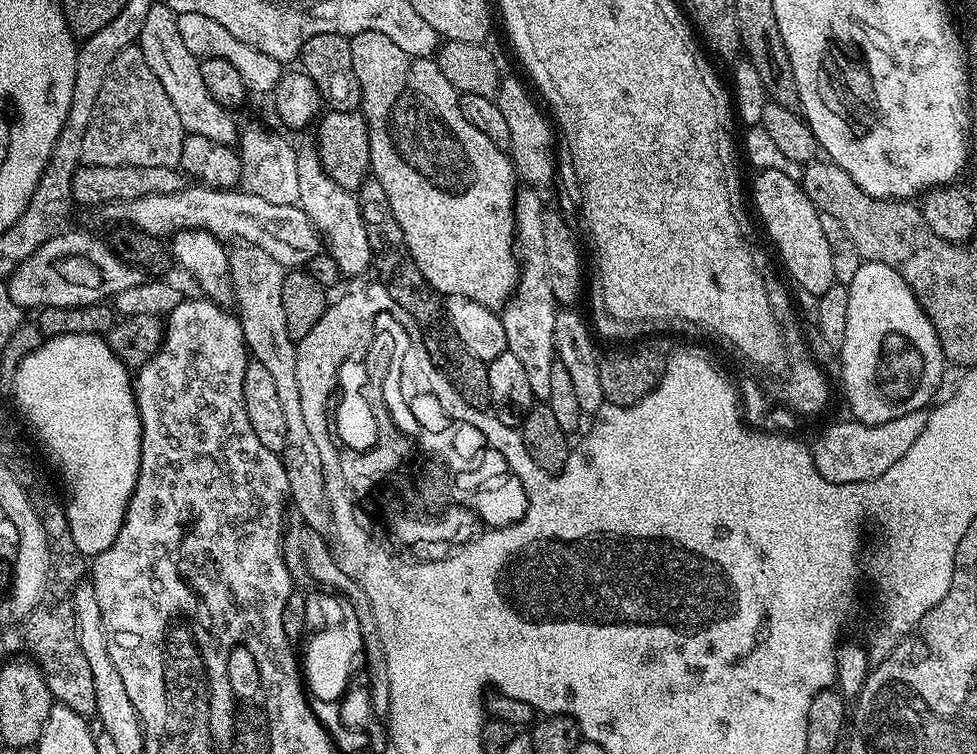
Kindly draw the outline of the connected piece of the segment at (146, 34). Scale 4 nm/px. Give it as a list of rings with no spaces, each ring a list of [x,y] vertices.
[[[156,3],[150,14],[146,14],[146,22],[142,26],[142,34],[138,41],[140,53],[162,82],[166,94],[170,94],[170,102],[174,102],[174,110],[178,110],[178,118],[182,118],[185,133],[210,138],[210,142],[235,145],[238,140],[236,120],[232,117],[235,115],[229,109],[218,106],[214,98],[210,98],[210,90],[206,90],[206,82],[202,82],[200,60],[194,54],[190,54],[190,50],[186,50],[176,18],[176,13],[168,9],[167,3]]]

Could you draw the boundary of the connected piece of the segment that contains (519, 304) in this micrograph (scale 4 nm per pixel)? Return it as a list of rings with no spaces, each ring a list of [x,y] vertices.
[[[533,189],[522,190],[513,199],[514,240],[522,261],[516,287],[500,313],[508,352],[514,354],[525,368],[533,399],[544,402],[550,396],[551,371],[556,363],[553,326],[558,306],[553,298],[546,266],[546,244],[542,231],[544,206],[539,198],[541,195]]]

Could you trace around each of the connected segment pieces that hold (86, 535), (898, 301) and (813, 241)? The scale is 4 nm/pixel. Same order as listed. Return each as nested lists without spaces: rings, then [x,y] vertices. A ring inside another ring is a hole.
[[[62,334],[47,337],[38,350],[28,354],[16,368],[13,379],[16,386],[15,407],[19,415],[28,416],[36,431],[35,439],[44,443],[51,463],[64,479],[72,541],[78,546],[81,556],[95,558],[114,546],[140,478],[140,447],[144,430],[140,425],[133,373],[103,335]]]
[[[877,260],[861,262],[846,287],[846,334],[838,355],[851,419],[881,424],[927,409],[928,399],[944,376],[946,361],[938,334],[918,298],[898,270]]]
[[[766,169],[755,173],[756,181],[750,190],[750,200],[756,203],[756,212],[764,223],[770,239],[780,251],[780,260],[784,268],[812,295],[818,298],[830,286],[837,283],[834,276],[831,250],[819,222],[820,212],[810,202],[799,183],[791,180],[787,171]]]

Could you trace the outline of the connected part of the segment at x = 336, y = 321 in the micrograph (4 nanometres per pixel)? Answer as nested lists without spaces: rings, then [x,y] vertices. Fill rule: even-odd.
[[[375,283],[370,285],[365,292],[348,292],[337,304],[335,301],[330,314],[325,314],[310,330],[310,334],[302,337],[296,345],[298,390],[302,398],[302,414],[308,416],[308,420],[312,420],[312,424],[306,424],[306,427],[310,429],[310,438],[318,442],[333,439],[330,412],[320,412],[320,400],[324,400],[324,392],[328,392],[328,384],[337,384],[337,372],[344,361],[353,359],[352,340],[363,340],[364,342],[369,339],[372,312],[381,307],[397,308],[383,283]],[[304,356],[312,356],[312,360],[304,360]],[[304,372],[308,372],[308,376],[304,376]]]

